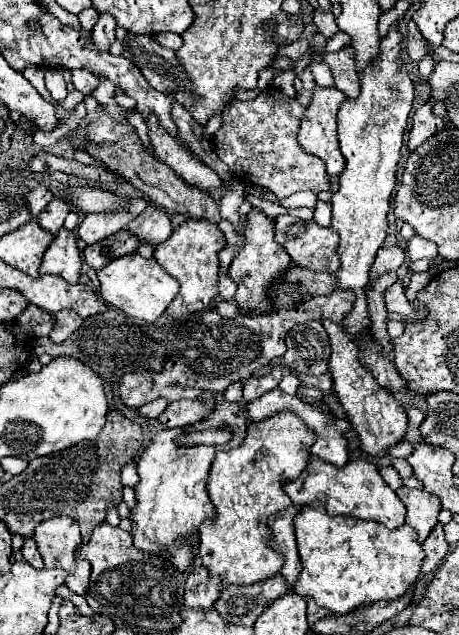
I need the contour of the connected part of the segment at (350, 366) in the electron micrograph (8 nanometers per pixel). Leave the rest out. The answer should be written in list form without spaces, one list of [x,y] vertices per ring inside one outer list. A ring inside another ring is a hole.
[[[322,322],[322,324],[326,328],[326,332],[330,336],[330,344],[332,344],[330,374],[334,380],[334,392],[338,394],[336,398],[342,404],[352,430],[358,434],[360,450],[374,458],[386,456],[388,448],[398,444],[404,438],[408,416],[406,416],[404,408],[396,402],[396,398],[388,390],[382,390],[378,386],[378,382],[374,382],[372,374],[360,366],[358,346],[350,338],[350,334],[340,330],[340,326],[334,322]]]

